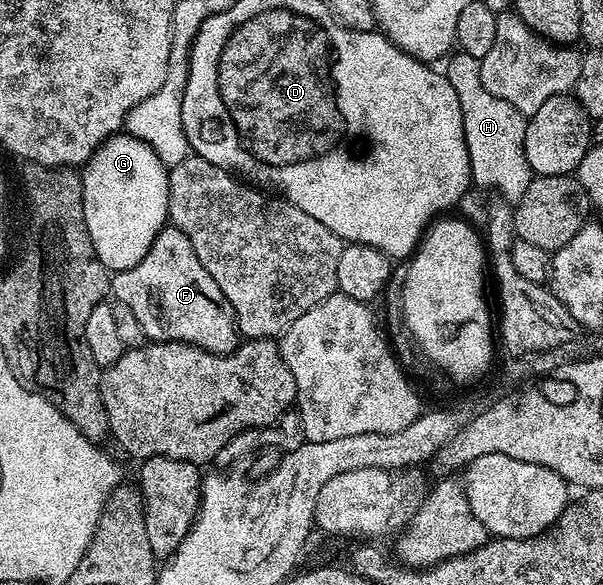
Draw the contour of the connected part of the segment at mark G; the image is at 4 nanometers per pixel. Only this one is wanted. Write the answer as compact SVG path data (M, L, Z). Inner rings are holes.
M127 132L112 135L84 164L82 208L86 216L86 232L90 232L98 260L102 260L102 264L110 272L134 268L134 264L138 264L138 260L142 260L146 252L150 252L150 244L154 244L158 232L169 221L168 172L169 167L162 164L149 142L143 142Z

